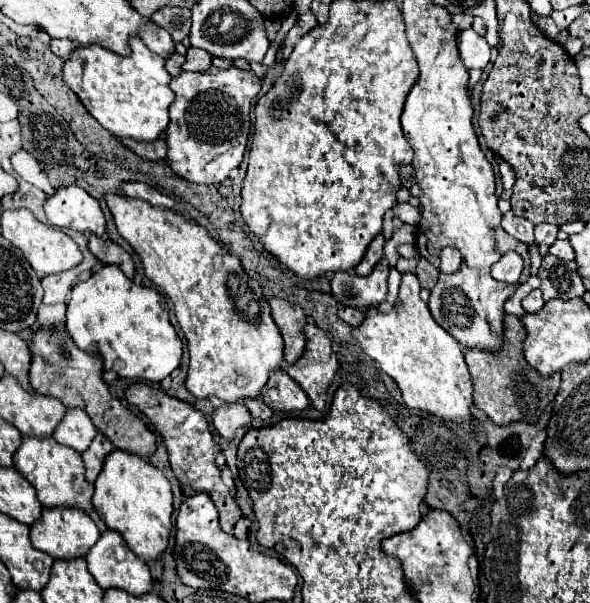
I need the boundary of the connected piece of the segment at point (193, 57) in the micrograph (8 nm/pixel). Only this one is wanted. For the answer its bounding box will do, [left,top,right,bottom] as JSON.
[183,47,213,73]

